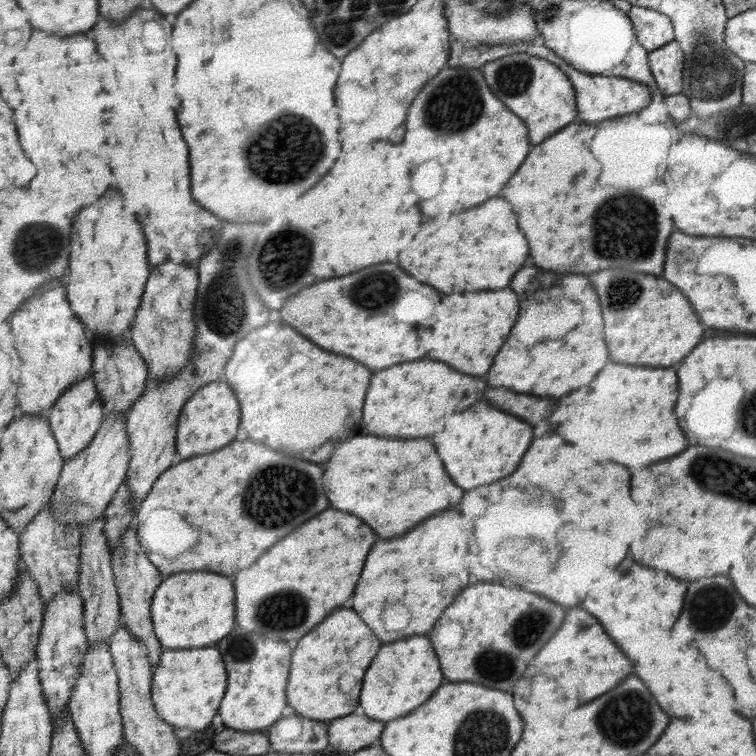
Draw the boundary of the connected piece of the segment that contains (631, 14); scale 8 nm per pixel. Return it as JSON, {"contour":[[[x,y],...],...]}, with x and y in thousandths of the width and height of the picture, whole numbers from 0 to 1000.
{"contour":[[[835,8],[828,17],[835,29],[840,50],[854,67],[865,67],[892,53],[886,24],[865,12]]]}

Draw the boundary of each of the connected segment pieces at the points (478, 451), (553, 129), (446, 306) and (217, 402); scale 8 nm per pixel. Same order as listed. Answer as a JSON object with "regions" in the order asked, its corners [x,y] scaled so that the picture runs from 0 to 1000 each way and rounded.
{"regions":[[[[642,529],[618,545],[594,550],[586,569],[573,575],[570,579],[578,601],[586,603],[591,624],[602,630],[602,640],[612,648],[626,648],[679,627],[705,585],[705,566],[697,558],[655,540]]],[[[685,70],[642,86],[639,98],[644,101],[649,119],[696,160],[705,192],[716,190],[765,157],[765,122],[761,120],[758,107],[737,85],[726,79]]],[[[668,381],[660,386],[602,386],[586,394],[583,407],[578,407],[579,422],[570,418],[570,429],[560,434],[560,444],[565,447],[565,460],[570,460],[567,471],[583,479],[597,481],[602,489],[615,495],[644,495],[676,442],[684,421],[687,421],[687,392],[679,381]]],[[[290,503],[263,513],[242,538],[237,553],[235,595],[239,606],[272,602],[300,590],[313,579],[313,571],[320,560],[320,537],[306,509],[298,503]]]]}

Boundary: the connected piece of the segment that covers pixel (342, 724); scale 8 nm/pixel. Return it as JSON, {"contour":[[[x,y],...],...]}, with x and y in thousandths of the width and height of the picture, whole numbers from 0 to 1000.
{"contour":[[[459,946],[440,951],[435,956],[437,988],[443,988],[450,997],[470,997],[488,988],[504,976],[509,966],[509,955],[491,952],[488,947]]]}

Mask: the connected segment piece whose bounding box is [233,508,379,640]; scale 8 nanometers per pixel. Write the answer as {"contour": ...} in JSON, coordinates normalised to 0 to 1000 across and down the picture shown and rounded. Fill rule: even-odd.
{"contour":[[[435,672],[433,677],[425,677],[417,683],[417,688],[409,688],[401,693],[401,698],[393,698],[380,712],[374,712],[364,725],[351,730],[343,743],[321,757],[313,757],[308,762],[311,780],[313,780],[313,823],[321,833],[351,839],[364,847],[398,847],[414,828],[427,823],[443,804],[454,802],[459,796],[472,770],[478,767],[478,757],[485,741],[485,733],[491,730],[493,720],[501,714],[501,709],[472,683],[448,677],[443,672]],[[393,786],[403,794],[403,807],[398,815],[398,825],[393,828]]]}

